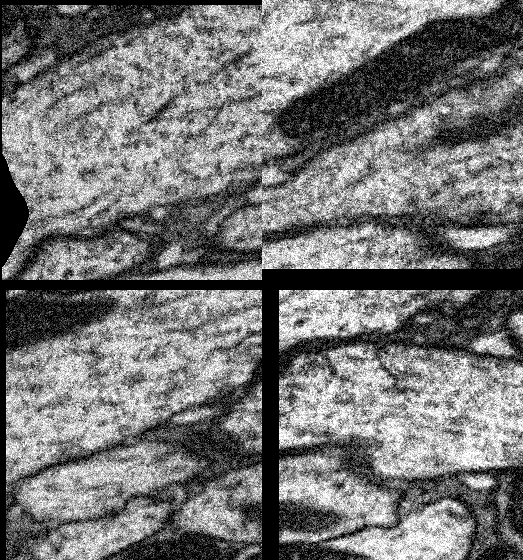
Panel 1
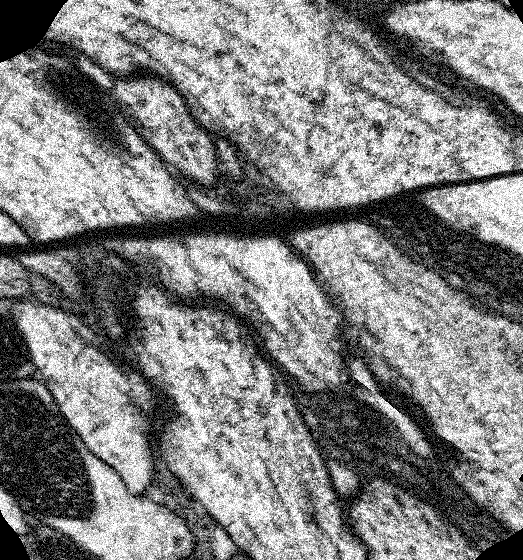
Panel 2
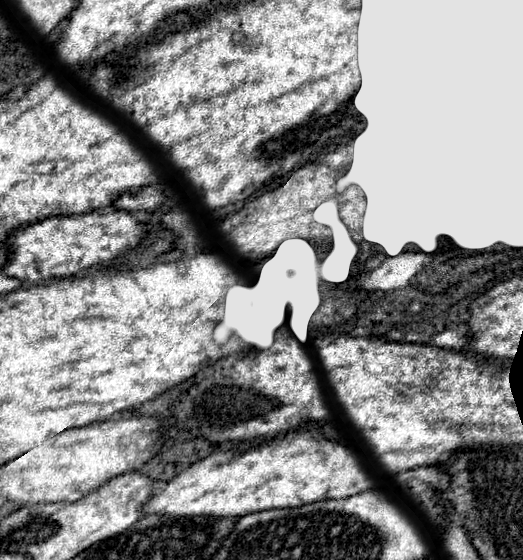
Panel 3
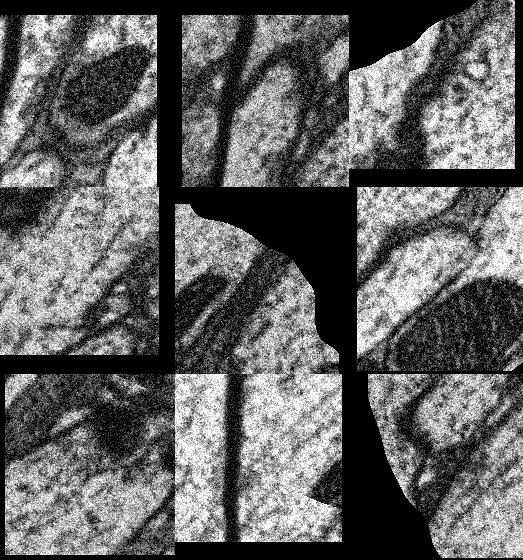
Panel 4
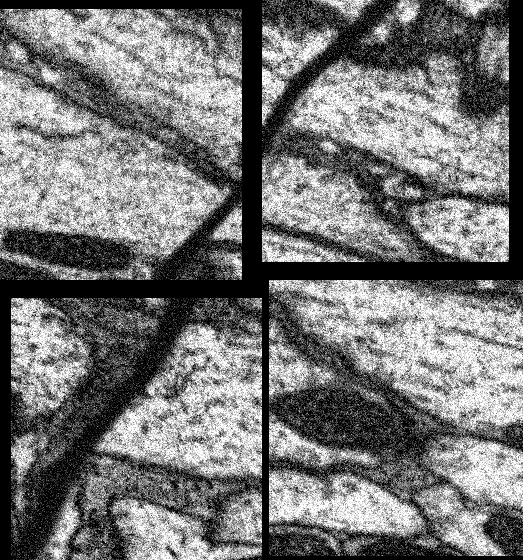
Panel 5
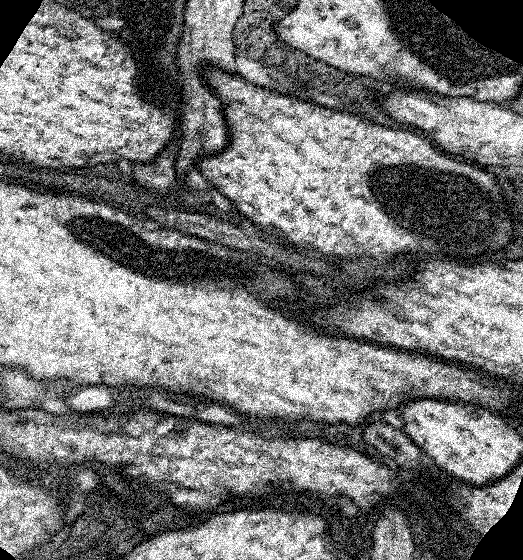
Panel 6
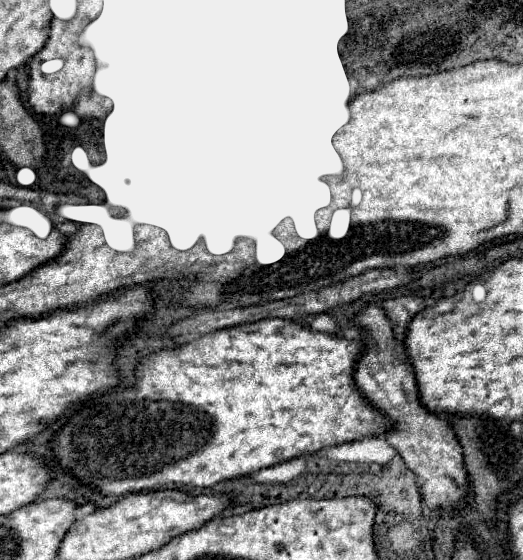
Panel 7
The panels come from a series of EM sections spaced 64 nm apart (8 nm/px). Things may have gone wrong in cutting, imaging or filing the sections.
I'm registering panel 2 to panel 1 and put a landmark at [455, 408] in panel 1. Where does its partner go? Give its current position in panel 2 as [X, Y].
[272, 489]

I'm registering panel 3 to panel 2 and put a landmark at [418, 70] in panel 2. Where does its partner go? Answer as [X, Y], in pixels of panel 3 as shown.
[150, 38]

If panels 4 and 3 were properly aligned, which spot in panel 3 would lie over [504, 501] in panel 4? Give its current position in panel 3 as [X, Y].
[15, 352]

